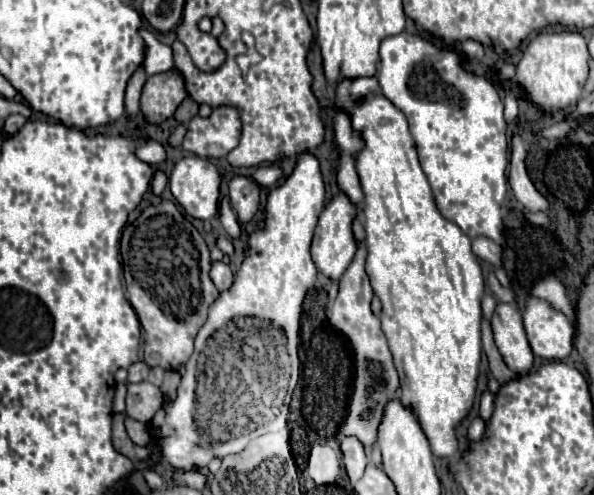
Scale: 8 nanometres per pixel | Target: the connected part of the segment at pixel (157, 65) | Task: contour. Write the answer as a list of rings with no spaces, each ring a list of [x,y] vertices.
[[[141,26],[141,38],[147,42],[147,54],[145,54],[145,72],[147,76],[159,74],[159,72],[169,72],[175,64],[173,64],[173,50],[165,44],[161,44],[153,32],[149,30],[149,26]]]

